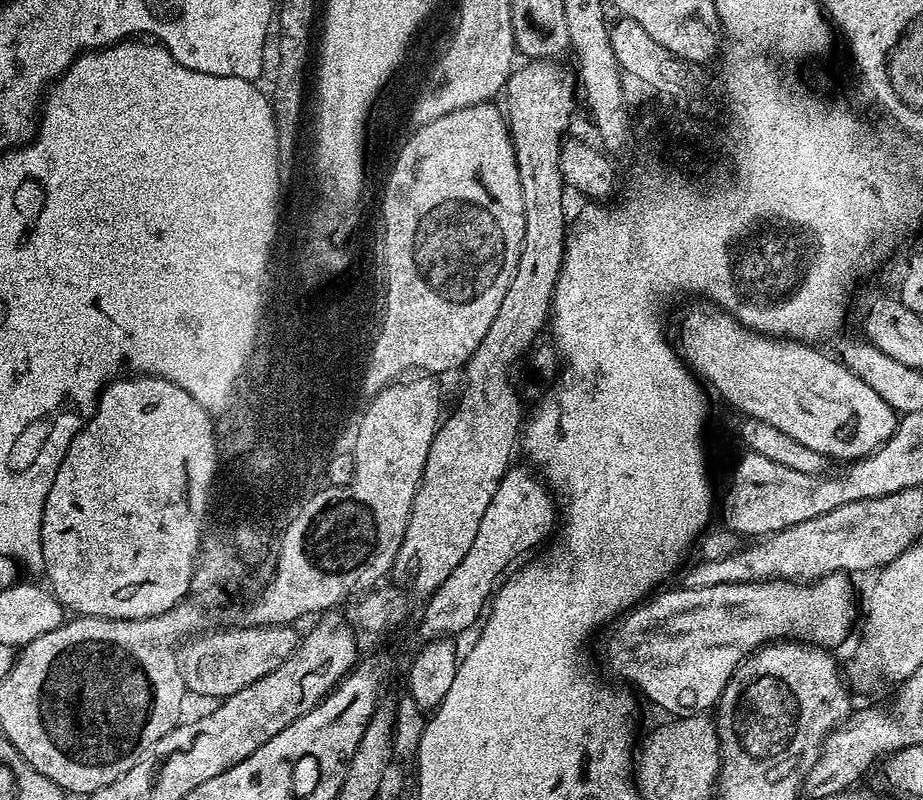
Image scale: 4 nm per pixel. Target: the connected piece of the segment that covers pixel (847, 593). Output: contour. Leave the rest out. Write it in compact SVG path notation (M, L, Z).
M843 572L830 573L821 580L812 583L796 583L792 580L768 579L762 581L754 581L747 584L728 584L706 586L698 588L687 588L685 586L678 587L678 590L661 591L648 601L637 605L631 609L622 619L619 619L615 626L611 629L612 634L609 636L604 646L604 660L607 668L616 676L626 678L639 688L652 700L655 704L668 712L670 716L689 716L702 714L713 709L720 702L720 696L723 694L724 688L730 682L732 675L735 674L737 665L743 663L748 656L756 651L756 649L764 647L773 641L801 641L810 645L816 645L819 648L827 650L835 650L840 643L848 636L848 631L852 628L852 623L858 620L858 596L852 593L852 584L847 575Z

